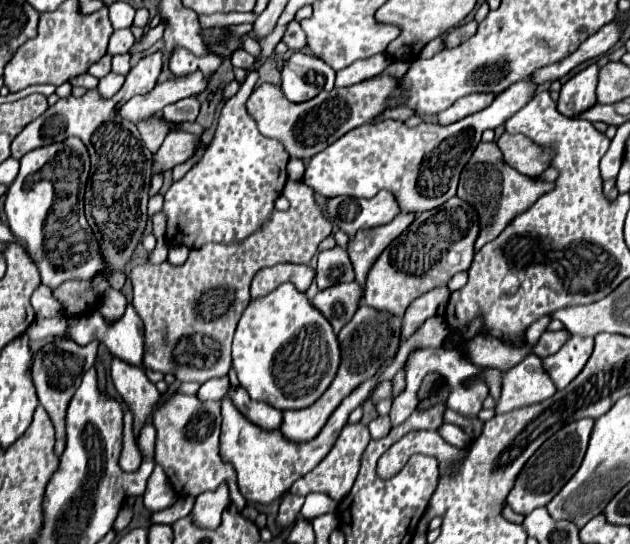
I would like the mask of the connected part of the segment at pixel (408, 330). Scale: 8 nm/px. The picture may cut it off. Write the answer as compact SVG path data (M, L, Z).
M435 288L423 296L419 296L405 312L405 318L403 318L403 336L399 338L401 344L417 332L417 328L431 316L435 316L437 312L437 306L441 302L447 302L449 300L449 288Z

